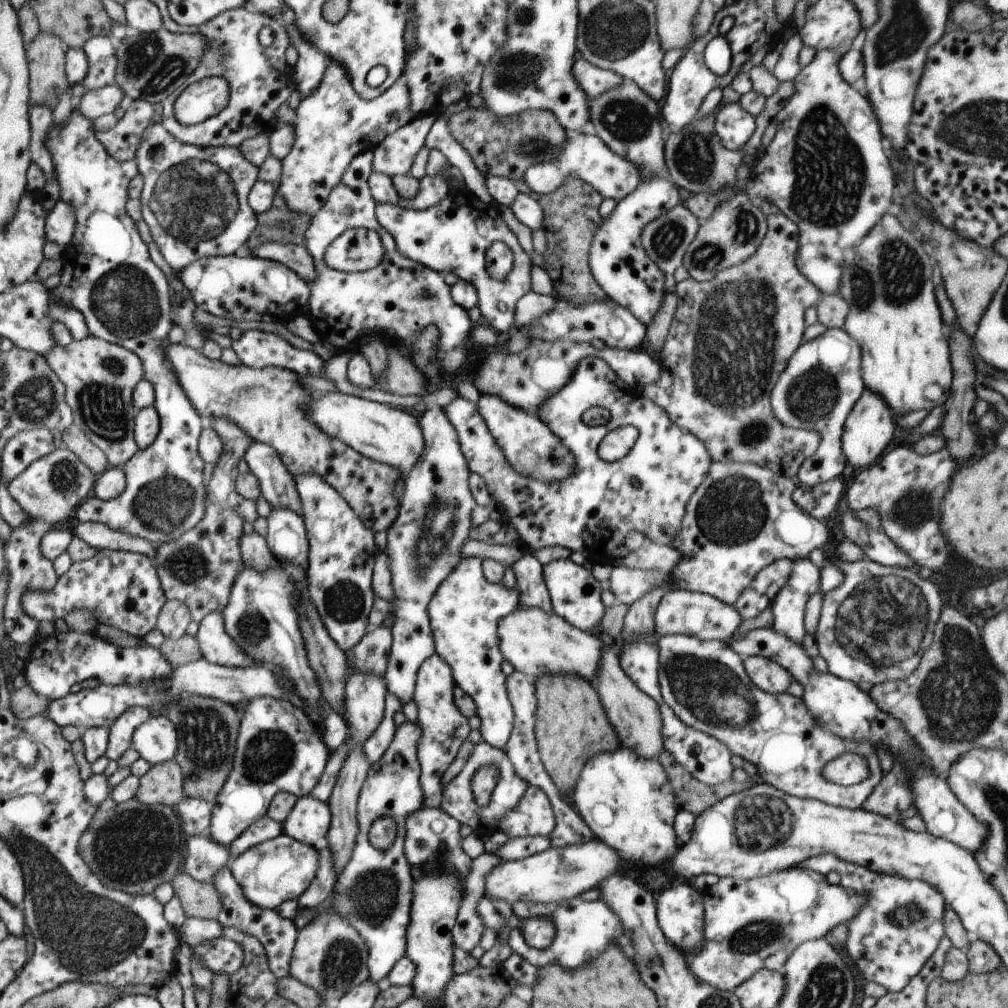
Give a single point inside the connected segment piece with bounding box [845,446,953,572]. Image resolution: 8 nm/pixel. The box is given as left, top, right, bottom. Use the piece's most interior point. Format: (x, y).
(905, 488)

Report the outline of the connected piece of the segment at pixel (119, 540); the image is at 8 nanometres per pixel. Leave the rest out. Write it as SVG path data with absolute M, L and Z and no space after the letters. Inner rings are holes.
M79 522L75 526L75 534L95 550L119 550L119 552L143 554L149 560L155 560L155 554L157 554L157 548L151 546L149 542L115 532L97 522Z

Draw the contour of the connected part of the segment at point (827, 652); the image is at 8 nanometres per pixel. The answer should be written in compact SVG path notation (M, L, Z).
M869 558L855 562L839 560L837 566L845 578L837 590L823 596L815 632L815 642L821 660L827 664L827 672L855 686L863 680L883 684L885 680L905 678L921 662L923 652L931 644L931 628L935 628L933 622L927 622L929 608L919 588L933 590L933 594L929 594L931 602L941 602L937 600L937 588L917 570L881 566Z

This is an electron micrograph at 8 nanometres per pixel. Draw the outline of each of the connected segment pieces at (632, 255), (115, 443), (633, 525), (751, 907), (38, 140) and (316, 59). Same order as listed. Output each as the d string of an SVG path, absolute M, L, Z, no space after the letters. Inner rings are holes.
M659 174L641 178L639 184L631 190L631 194L617 200L611 214L599 220L589 240L587 264L591 278L603 290L609 302L631 312L643 326L651 322L655 310L659 308L665 296L661 286L665 282L665 272L653 260L647 258L647 254L641 248L639 234L647 222L651 222L655 216L671 210L675 204L681 202L683 202L683 192L671 180Z
M95 336L71 340L69 346L51 346L41 358L65 388L65 404L71 408L73 424L105 454L109 466L121 468L139 450L133 440L135 414L139 412L133 408L133 390L143 380L141 360L133 352Z
M581 358L575 364L567 382L557 392L547 396L535 410L537 420L543 422L559 438L561 446L573 456L573 470L559 480L549 480L549 482L535 480L535 478L515 472L515 468L507 462L495 438L487 432L485 420L481 418L475 402L463 396L455 396L447 406L441 408L441 412L457 434L459 450L467 462L467 470L471 470L471 474L477 474L483 480L487 494L501 508L501 514L503 514L503 518L499 520L501 526L513 526L517 534L515 546L521 546L523 550L527 550L527 554L531 552L535 554L543 548L563 548L569 554L579 552L587 560L587 564L593 562L593 564L603 564L603 566L613 568L613 564L619 558L621 546L625 546L625 538L629 532L643 534L645 544L671 546L675 536L679 534L689 498L699 488L703 478L709 476L709 468L711 468L711 456L707 448L703 446L703 442L699 442L699 438L673 426L659 408L655 408L649 400L645 400L641 392L625 386L609 370L609 366L601 362L599 358ZM589 408L605 410L607 420L603 426L583 424L581 416ZM627 426L639 432L631 450L619 460L613 460L613 462L601 460L597 456L597 448L599 448L599 442L605 438L605 434L615 428L627 428Z
M801 868L779 870L759 878L749 878L749 880L721 878L715 888L723 888L723 900L705 900L707 910L703 912L699 946L695 946L693 952L687 952L685 948L677 948L677 954L687 966L687 972L691 976L695 974L693 976L695 984L703 982L723 992L733 992L737 986L741 986L759 970L781 972L783 964L787 962L787 958L793 954L795 948L799 948L803 942L821 940L833 926L845 924L849 918L853 918L859 906L863 906L861 896L849 894L841 886L829 886L825 876L815 874L811 870L801 870Z
M43 106L31 108L31 138L35 138L35 142L31 142L31 150L35 150L33 162L39 170L45 172L45 178L53 172L51 154L49 154L47 146L43 144L47 140L47 134L51 134L51 128L53 128L51 116L53 116L53 112L49 112Z
M295 26L285 28L285 30L291 38L291 44L297 50L297 62L293 66L293 70L295 70L295 80L293 80L295 82L295 92L301 98L307 98L313 92L317 92L317 86L321 84L323 74L327 72L329 60L323 54L315 52L315 48L311 48L307 42L303 42L301 36L297 34Z

